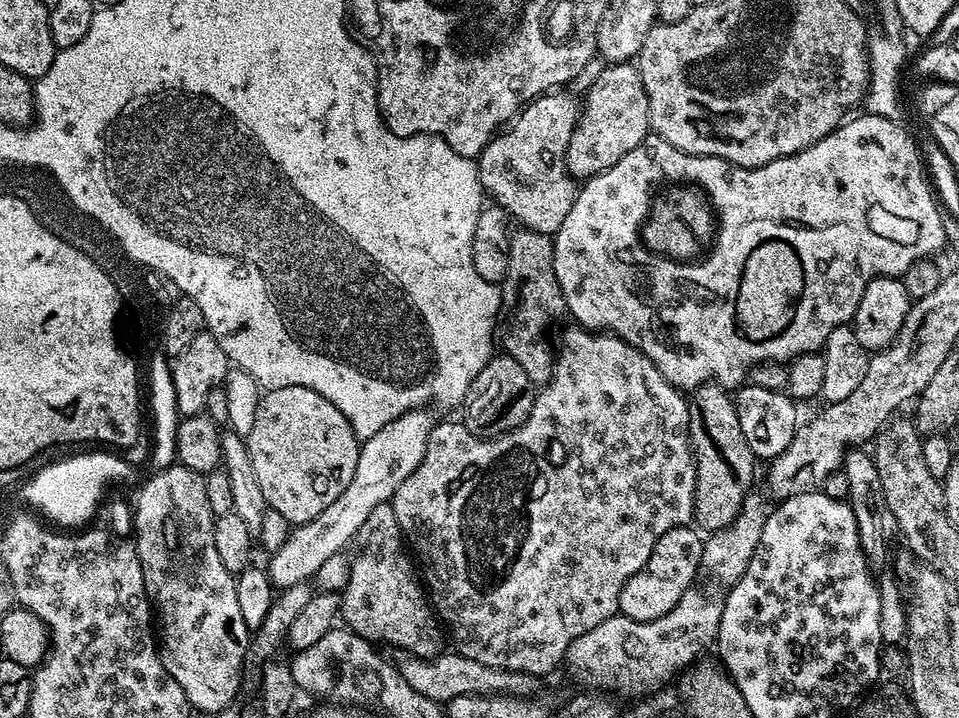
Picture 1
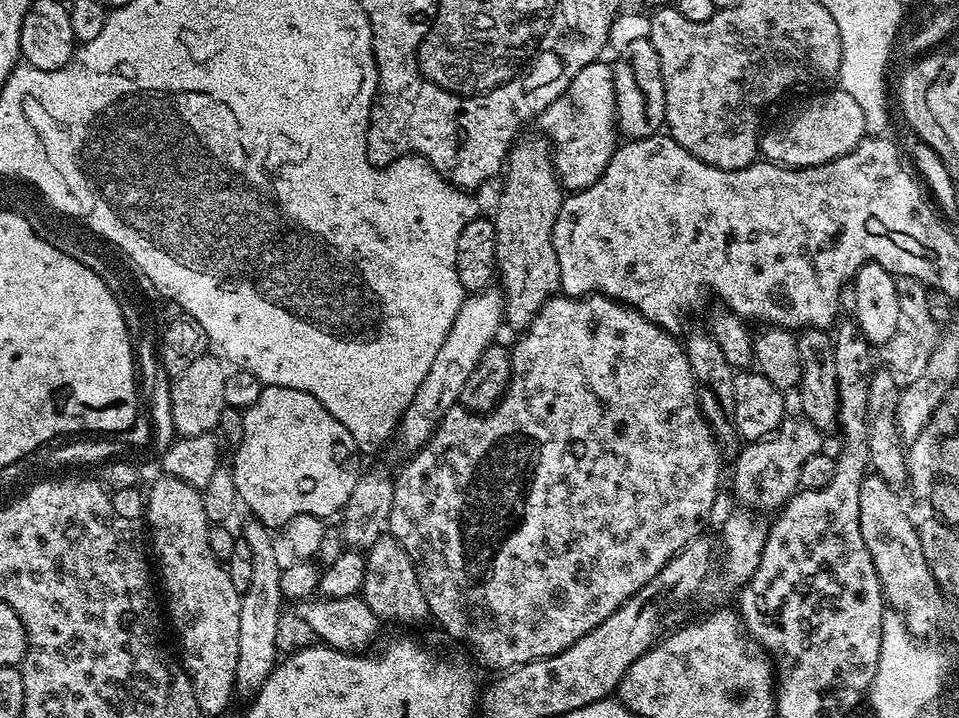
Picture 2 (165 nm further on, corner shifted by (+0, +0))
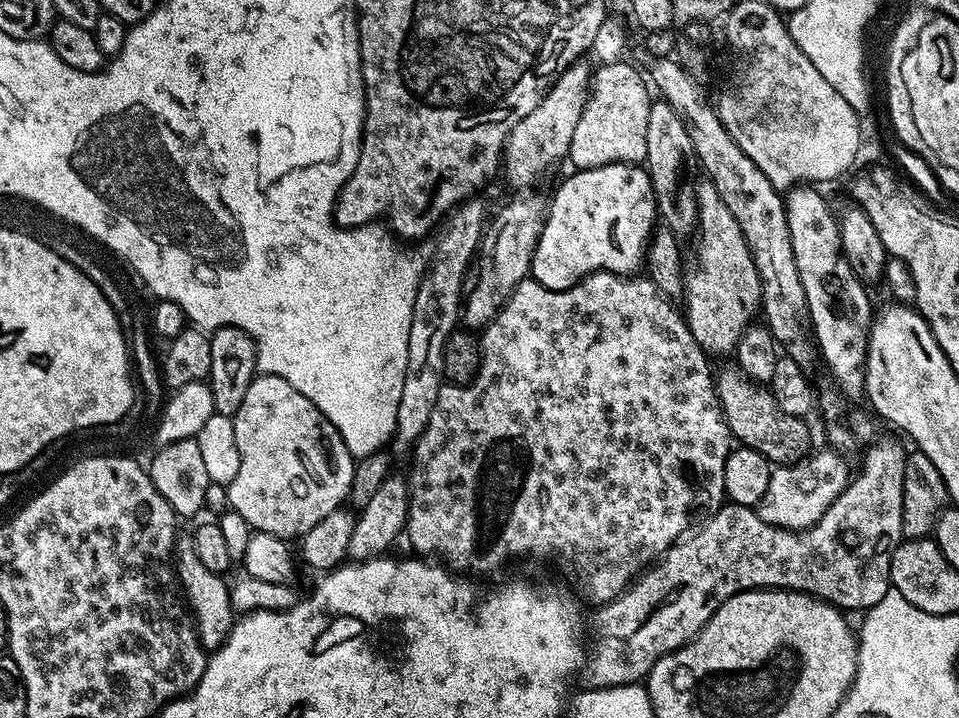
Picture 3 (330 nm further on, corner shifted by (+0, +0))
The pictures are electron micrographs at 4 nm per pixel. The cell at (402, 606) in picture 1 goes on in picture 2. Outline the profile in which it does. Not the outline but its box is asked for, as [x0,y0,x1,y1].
[362,534,429,624]

